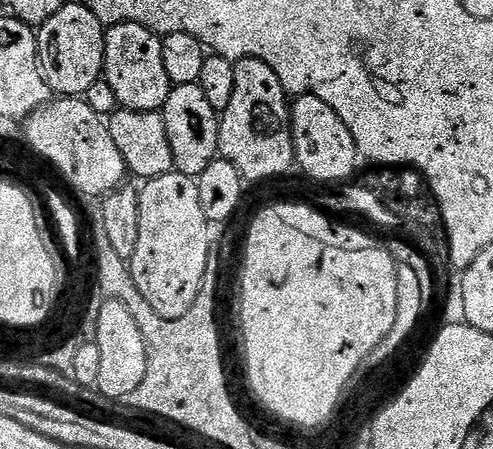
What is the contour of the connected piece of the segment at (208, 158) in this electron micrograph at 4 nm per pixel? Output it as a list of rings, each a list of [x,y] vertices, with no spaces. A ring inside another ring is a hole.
[[[199,83],[177,84],[166,98],[162,109],[166,122],[166,135],[170,137],[170,150],[174,154],[173,169],[187,176],[199,178],[202,170],[220,156],[221,113],[210,106],[206,94],[202,94]]]

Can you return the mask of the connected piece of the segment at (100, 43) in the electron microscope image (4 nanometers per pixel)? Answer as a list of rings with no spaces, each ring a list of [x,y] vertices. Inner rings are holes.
[[[70,2],[39,25],[36,48],[40,69],[53,93],[60,98],[80,98],[104,75],[104,33],[106,25],[83,2]]]

